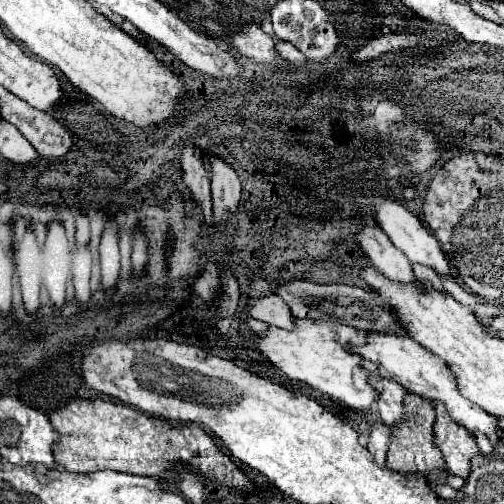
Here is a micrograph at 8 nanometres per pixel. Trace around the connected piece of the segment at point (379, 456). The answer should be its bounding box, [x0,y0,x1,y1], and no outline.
[368,424,390,468]

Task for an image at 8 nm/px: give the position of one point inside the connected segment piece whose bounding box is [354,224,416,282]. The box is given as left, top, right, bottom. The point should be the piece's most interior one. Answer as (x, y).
(389, 260)

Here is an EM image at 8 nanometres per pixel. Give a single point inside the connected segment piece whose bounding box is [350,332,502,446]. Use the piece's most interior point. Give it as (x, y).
(400, 358)

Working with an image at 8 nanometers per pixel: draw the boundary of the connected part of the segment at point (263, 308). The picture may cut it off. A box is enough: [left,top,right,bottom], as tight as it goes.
[250,294,294,328]

